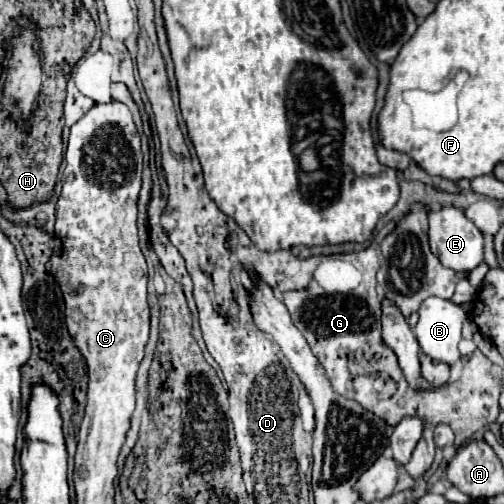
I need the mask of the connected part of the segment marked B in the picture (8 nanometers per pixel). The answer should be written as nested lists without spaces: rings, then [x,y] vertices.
[[[428,297],[422,303],[418,315],[420,319],[414,333],[422,353],[428,355],[434,363],[454,365],[460,359],[458,343],[466,313],[452,301]]]

